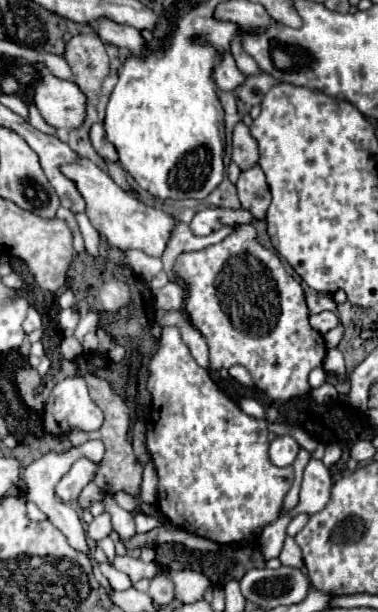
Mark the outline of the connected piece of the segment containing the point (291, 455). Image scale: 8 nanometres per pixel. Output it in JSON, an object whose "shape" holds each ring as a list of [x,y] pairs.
{"shape":[[[284,434],[284,436],[276,436],[270,444],[270,460],[276,464],[276,466],[290,466],[298,454],[300,446],[298,442]]]}

